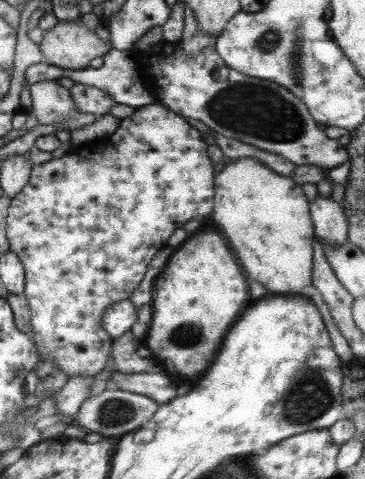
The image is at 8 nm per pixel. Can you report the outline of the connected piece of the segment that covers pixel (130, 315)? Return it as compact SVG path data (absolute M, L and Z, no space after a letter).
M128 298L115 301L100 316L102 330L112 339L119 338L135 325L136 311Z

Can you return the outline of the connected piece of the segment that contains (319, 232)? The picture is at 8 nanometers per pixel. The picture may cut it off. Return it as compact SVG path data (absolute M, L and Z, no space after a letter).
M316 195L308 203L314 236L328 245L342 245L347 241L347 221L339 204L323 195Z

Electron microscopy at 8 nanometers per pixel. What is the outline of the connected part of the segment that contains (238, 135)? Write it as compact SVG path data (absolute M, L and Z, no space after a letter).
M161 39L142 53L131 52L131 59L139 67L141 84L149 89L155 102L160 101L177 116L203 122L213 134L275 153L294 165L313 165L329 170L348 159L345 147L337 140L327 138L317 128L303 101L284 86L245 76L231 68L226 80L215 81L212 72L227 66L213 47L202 48L197 54L186 57L179 41Z

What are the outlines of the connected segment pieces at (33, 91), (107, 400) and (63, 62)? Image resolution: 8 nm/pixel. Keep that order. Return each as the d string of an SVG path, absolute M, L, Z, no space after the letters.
M44 80L28 88L37 124L61 124L65 131L77 130L95 122L101 115L82 113L76 109L70 92L53 80Z
M119 388L105 389L99 395L93 398L85 398L81 402L81 407L77 411L77 418L74 424L83 428L86 432L97 432L102 436L119 436L121 437L129 431L141 428L142 424L158 410L157 402L153 402L151 398L137 393L124 391Z
M81 18L57 21L38 42L44 62L65 70L89 68L88 62L97 56L102 57L110 46L109 39L99 39Z

